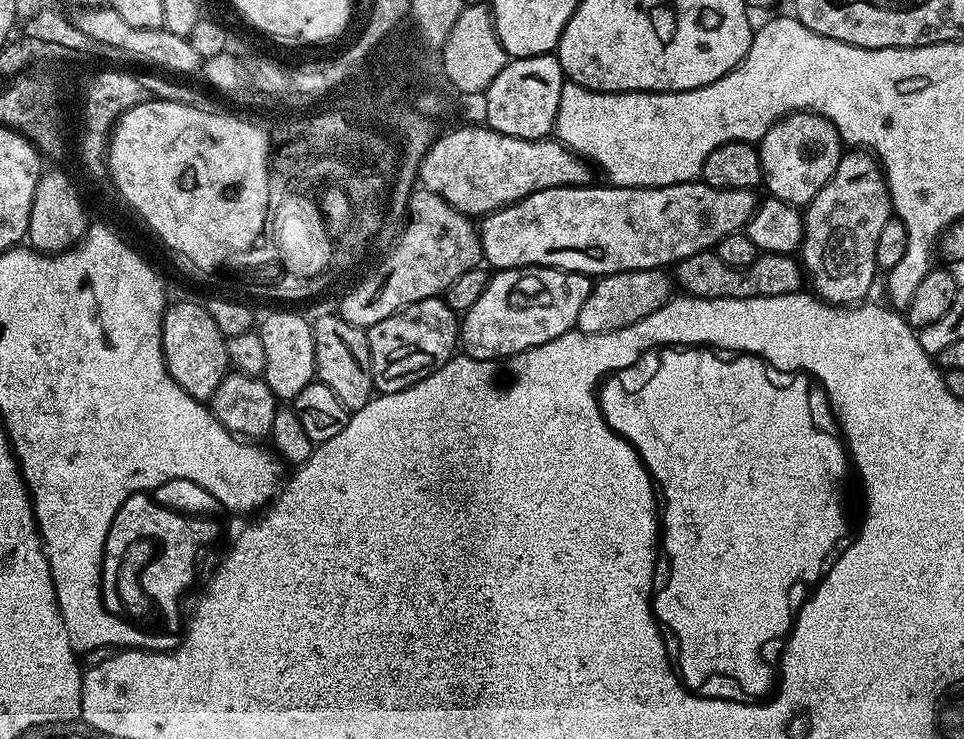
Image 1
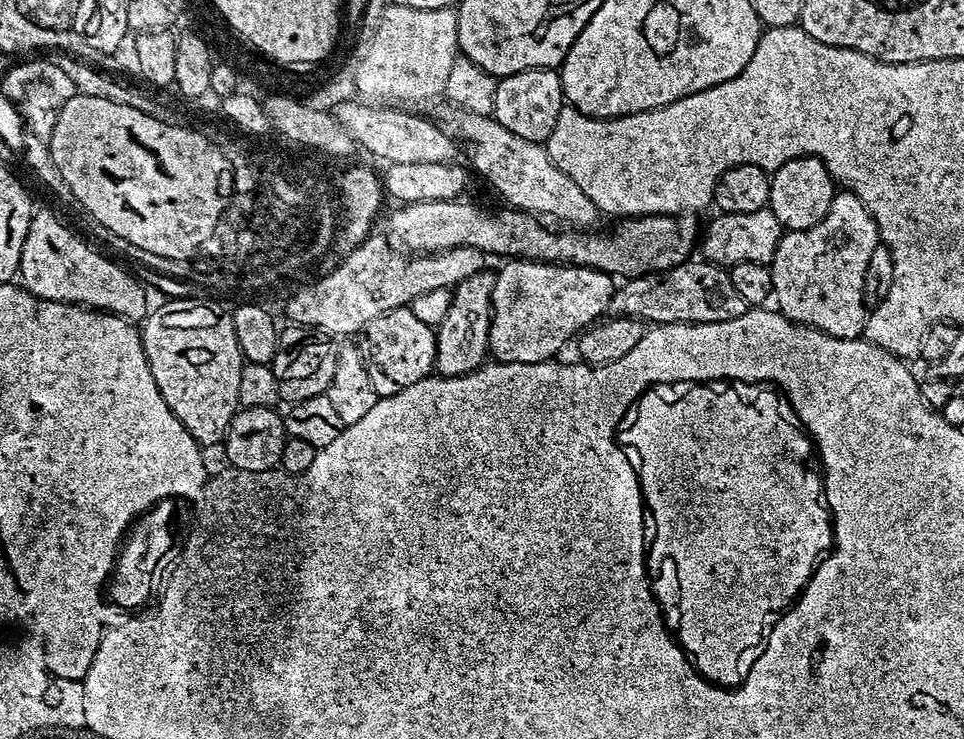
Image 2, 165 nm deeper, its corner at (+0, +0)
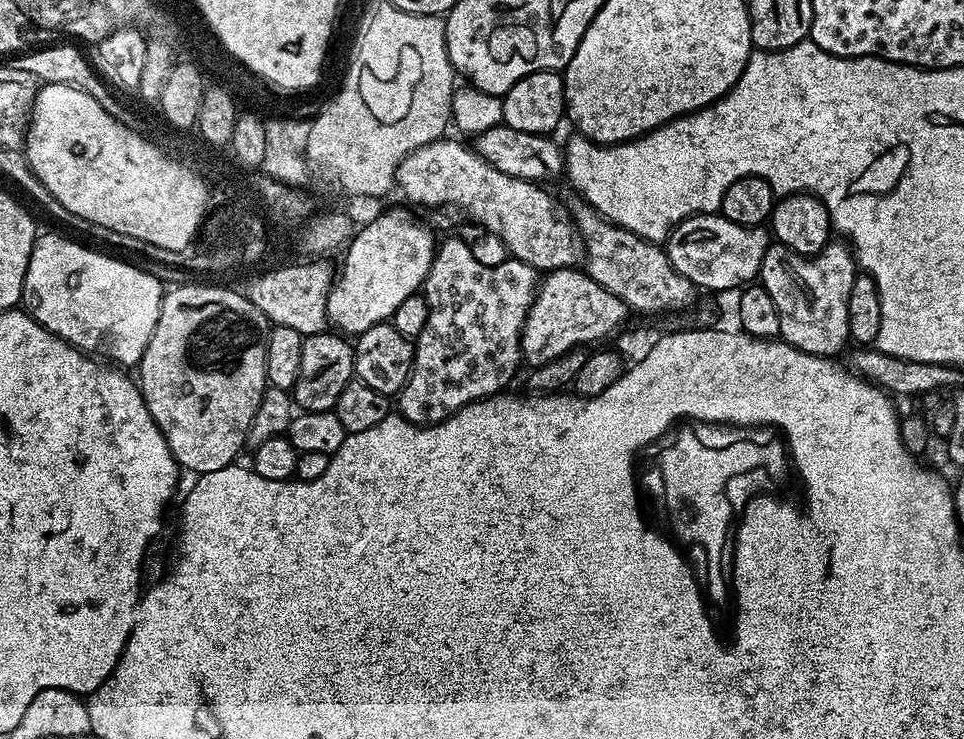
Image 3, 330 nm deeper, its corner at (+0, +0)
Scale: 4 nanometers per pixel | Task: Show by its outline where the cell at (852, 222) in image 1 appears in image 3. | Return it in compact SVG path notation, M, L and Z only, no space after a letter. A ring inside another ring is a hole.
M772 242L768 245L760 267L758 284L773 299L780 323L779 335L784 343L793 344L798 350L815 356L835 357L835 352L842 351L844 343L849 343L850 340L846 322L846 302L850 302L850 286L854 286L858 265L853 249L847 243L839 243L828 243L816 256L799 256L784 244Z

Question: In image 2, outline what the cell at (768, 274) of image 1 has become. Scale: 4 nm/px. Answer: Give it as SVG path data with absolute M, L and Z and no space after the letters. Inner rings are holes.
M689 258L680 265L662 269L660 272L648 272L632 279L625 279L610 298L607 311L613 317L632 317L643 322L657 324L709 324L710 322L730 322L746 310L741 294L734 290L729 269L712 264L703 258Z

